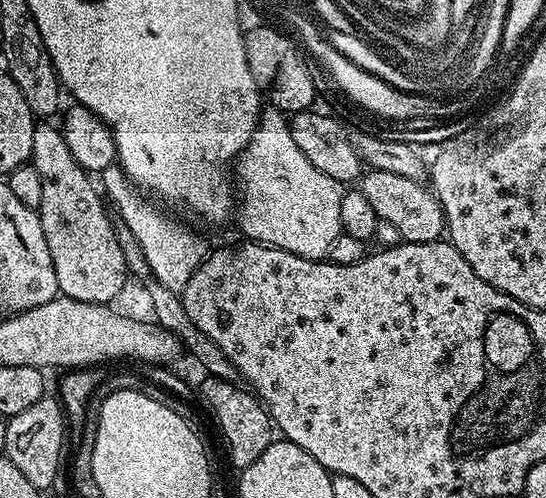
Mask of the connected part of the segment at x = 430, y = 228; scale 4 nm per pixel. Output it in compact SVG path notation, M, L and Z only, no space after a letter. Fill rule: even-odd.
M369 168L361 176L358 187L370 203L374 203L374 211L380 216L381 221L394 223L398 235L404 241L414 243L426 243L427 241L439 241L445 236L444 209L436 194L427 184L419 180L412 181L403 175L394 175L389 171Z

